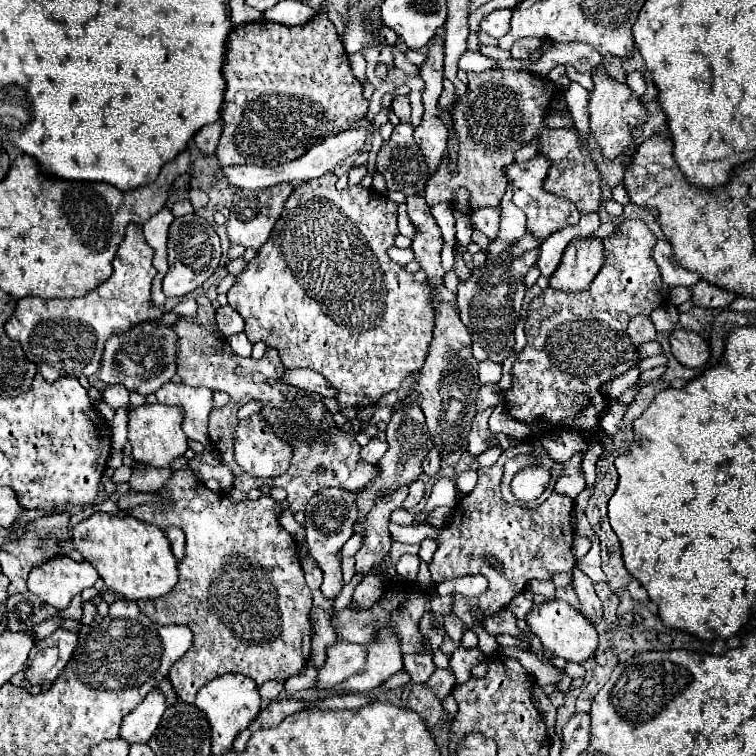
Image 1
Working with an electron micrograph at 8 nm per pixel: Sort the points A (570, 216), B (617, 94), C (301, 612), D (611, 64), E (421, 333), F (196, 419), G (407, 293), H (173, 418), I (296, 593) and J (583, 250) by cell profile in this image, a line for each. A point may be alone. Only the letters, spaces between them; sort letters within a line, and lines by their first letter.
A
B
C I
D
E G
F
H
J

